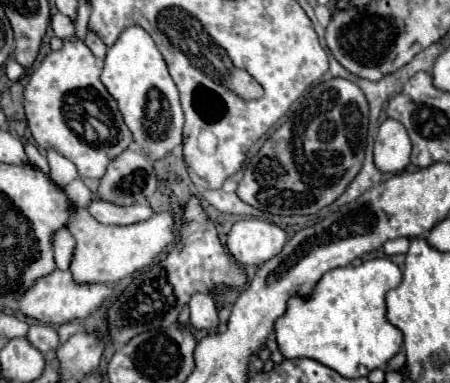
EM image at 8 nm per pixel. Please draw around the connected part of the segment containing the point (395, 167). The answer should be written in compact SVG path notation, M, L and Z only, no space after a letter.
M386 118L374 142L374 166L384 174L402 172L410 164L410 138L406 128L392 118Z

